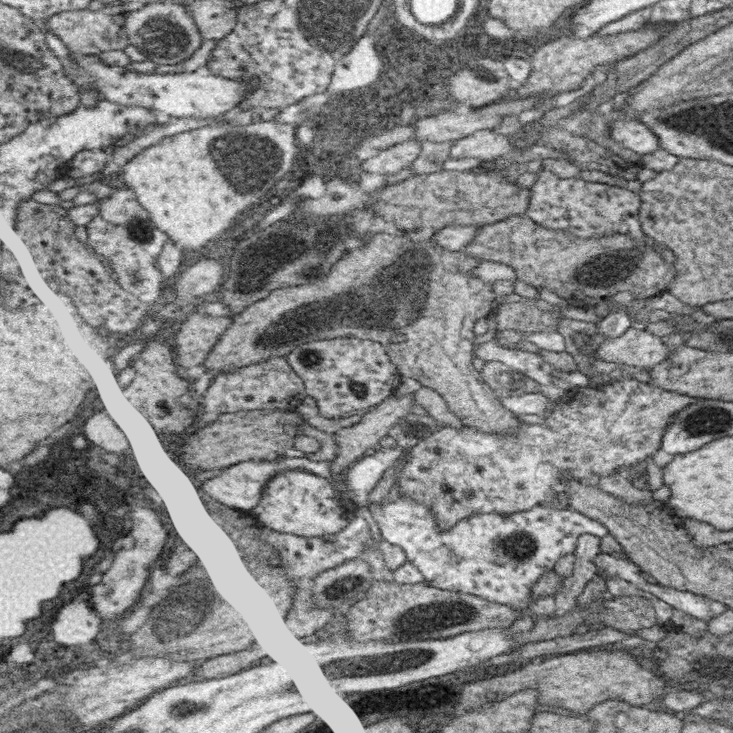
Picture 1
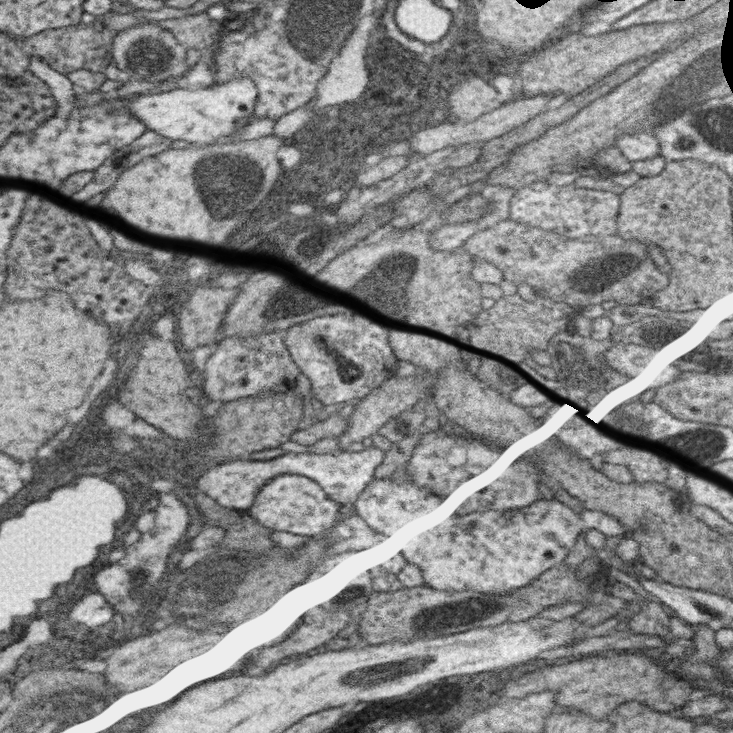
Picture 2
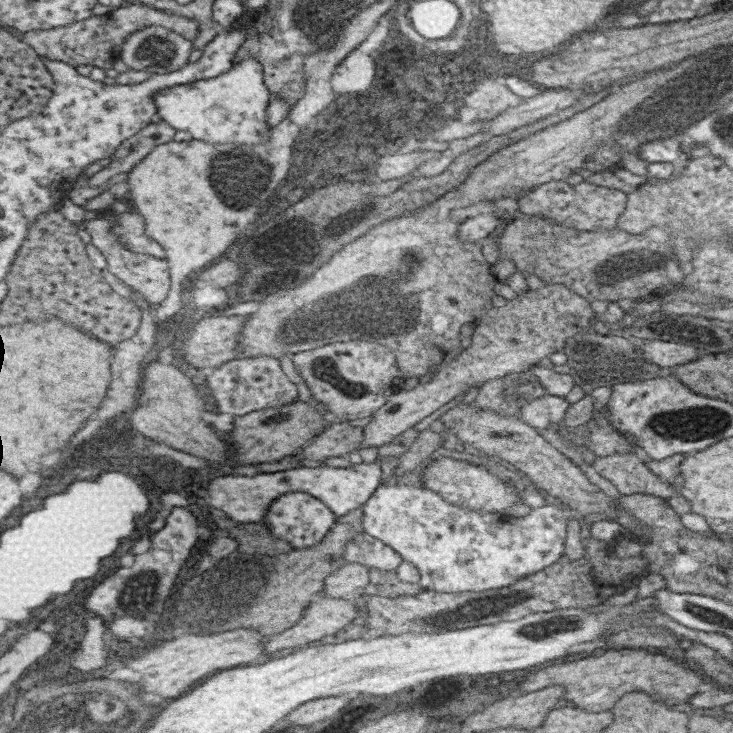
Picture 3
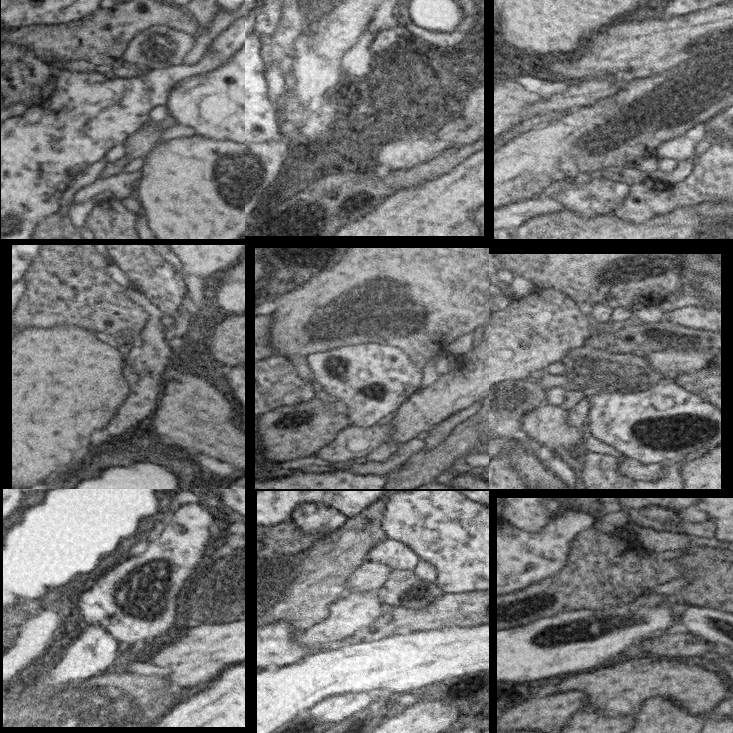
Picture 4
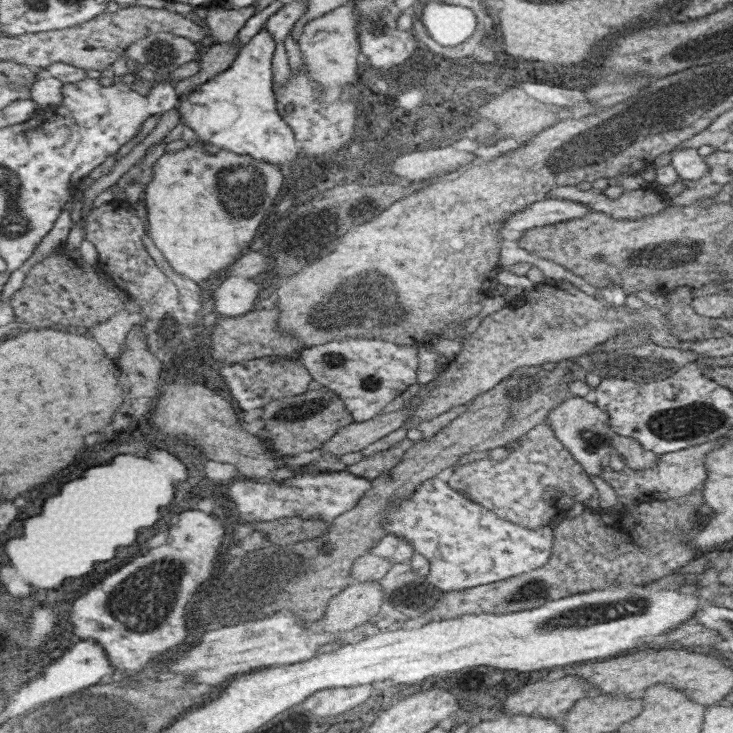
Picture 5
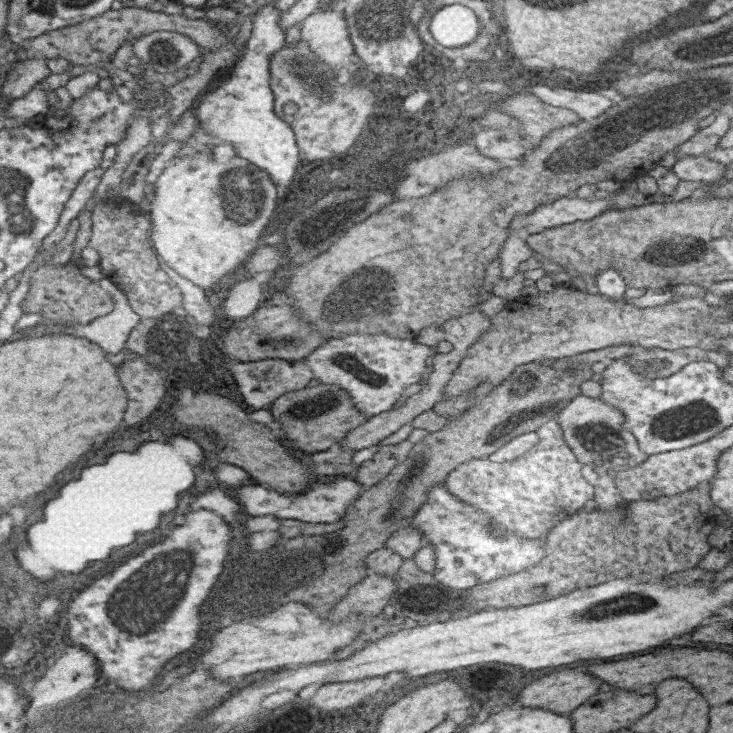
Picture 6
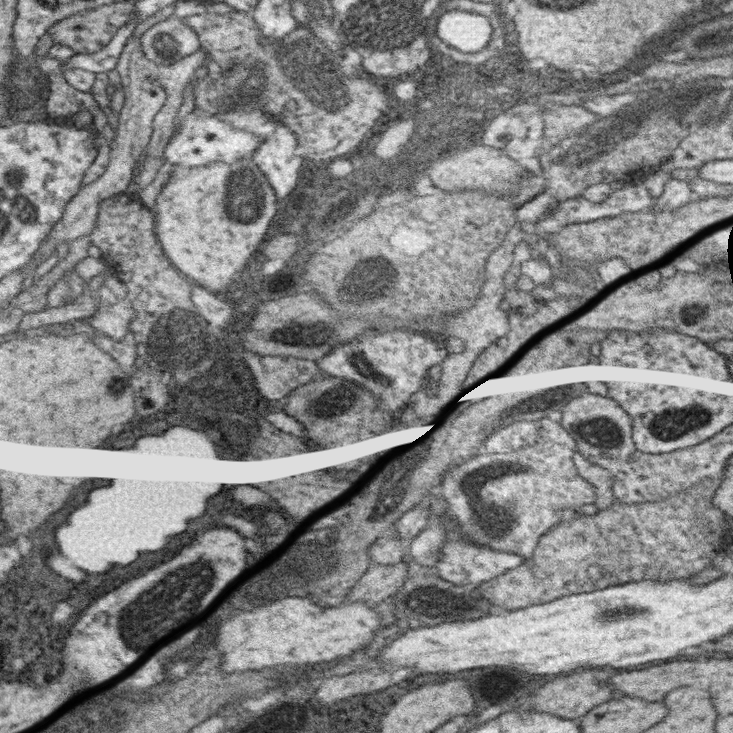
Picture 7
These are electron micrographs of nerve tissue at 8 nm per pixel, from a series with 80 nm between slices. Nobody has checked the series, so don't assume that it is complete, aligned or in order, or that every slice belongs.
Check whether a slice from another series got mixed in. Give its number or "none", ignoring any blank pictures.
none

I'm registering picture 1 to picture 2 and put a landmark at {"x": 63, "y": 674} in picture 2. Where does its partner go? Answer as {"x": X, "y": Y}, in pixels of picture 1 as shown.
{"x": 46, "y": 695}

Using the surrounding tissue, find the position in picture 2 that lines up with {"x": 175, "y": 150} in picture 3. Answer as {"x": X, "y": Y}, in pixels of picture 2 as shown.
{"x": 167, "y": 161}

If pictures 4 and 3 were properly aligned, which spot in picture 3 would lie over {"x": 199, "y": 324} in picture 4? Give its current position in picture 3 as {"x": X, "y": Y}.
{"x": 187, "y": 324}

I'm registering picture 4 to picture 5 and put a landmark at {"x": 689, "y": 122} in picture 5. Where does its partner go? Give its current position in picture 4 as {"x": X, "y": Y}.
{"x": 694, "y": 117}

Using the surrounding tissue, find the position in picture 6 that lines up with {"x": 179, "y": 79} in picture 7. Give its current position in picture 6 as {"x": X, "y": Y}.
{"x": 177, "y": 84}

